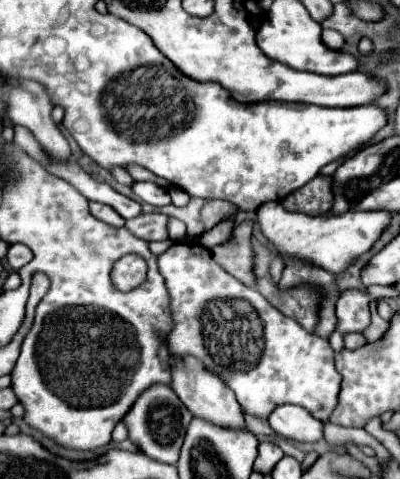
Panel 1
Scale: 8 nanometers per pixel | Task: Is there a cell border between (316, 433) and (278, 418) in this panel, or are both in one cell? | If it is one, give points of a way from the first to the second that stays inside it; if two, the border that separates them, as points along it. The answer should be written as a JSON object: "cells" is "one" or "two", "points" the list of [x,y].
{"cells":"one","points":[[296,424]]}

